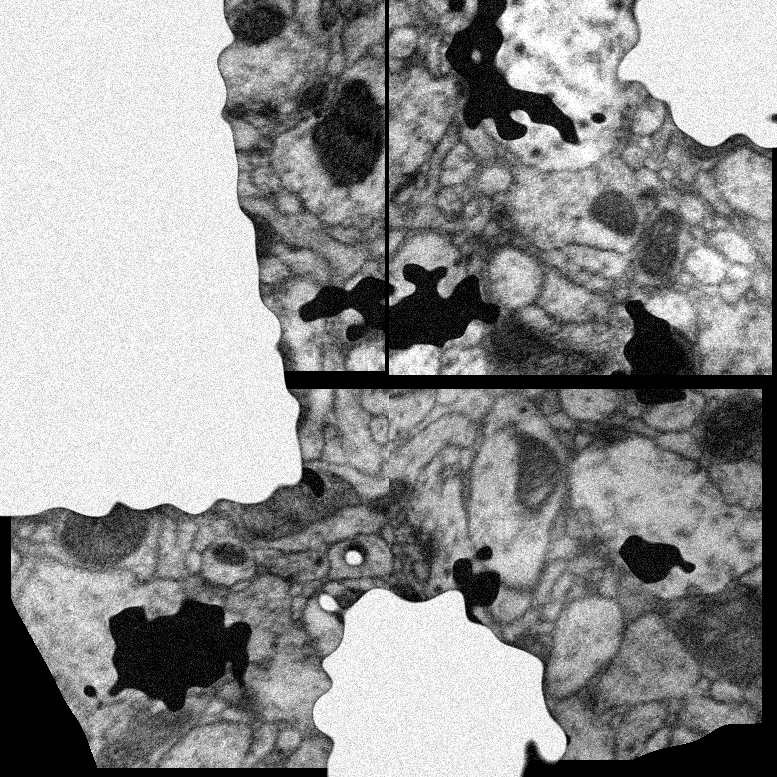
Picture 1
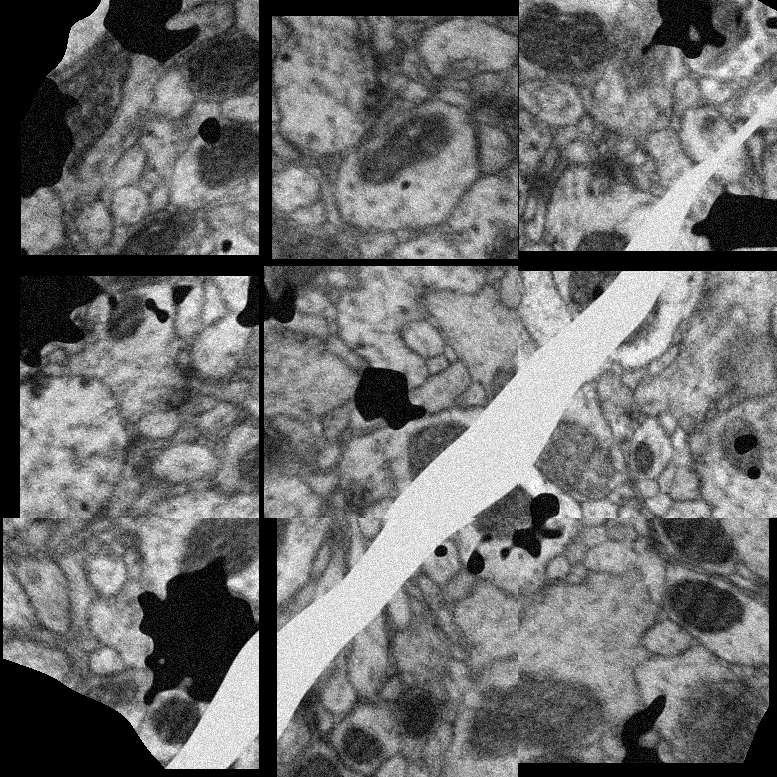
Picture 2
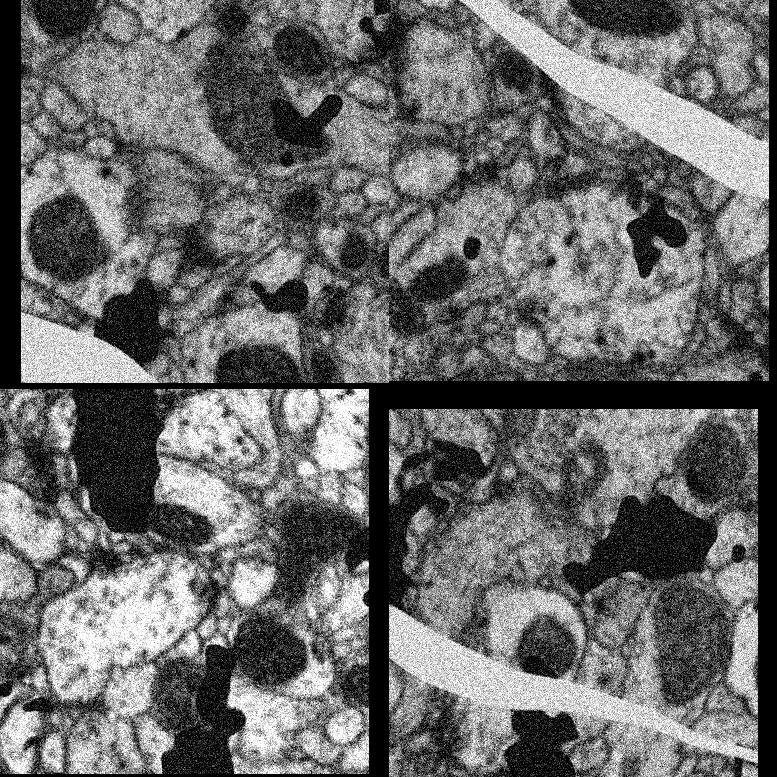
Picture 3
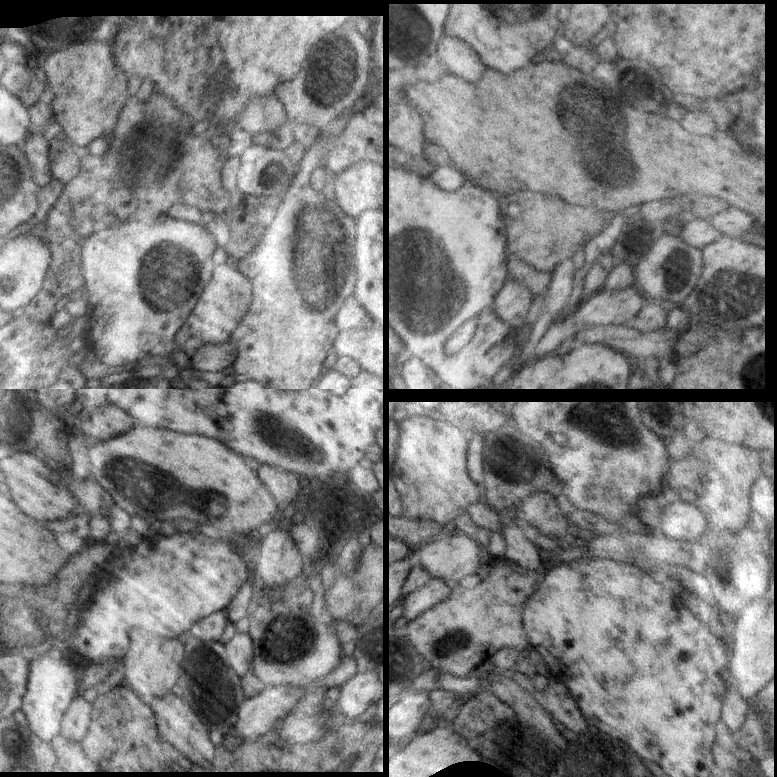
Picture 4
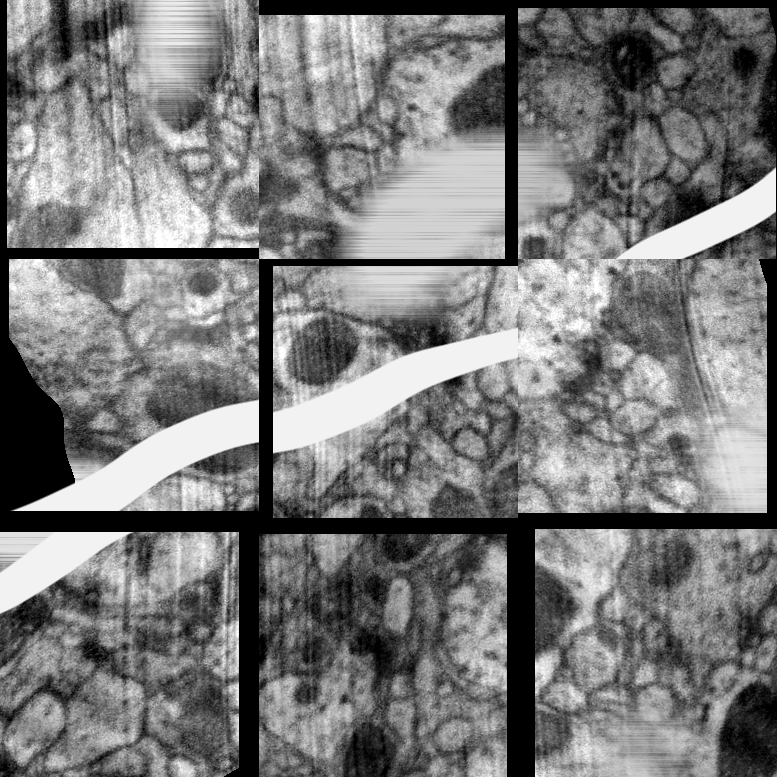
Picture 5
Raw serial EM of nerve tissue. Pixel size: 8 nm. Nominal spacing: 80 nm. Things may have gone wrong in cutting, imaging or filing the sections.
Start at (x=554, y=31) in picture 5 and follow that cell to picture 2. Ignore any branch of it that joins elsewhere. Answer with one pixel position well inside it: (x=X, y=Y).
(x=187, y=325)

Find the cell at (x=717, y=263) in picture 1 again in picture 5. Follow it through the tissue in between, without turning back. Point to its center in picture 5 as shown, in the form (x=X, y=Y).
(x=674, y=70)

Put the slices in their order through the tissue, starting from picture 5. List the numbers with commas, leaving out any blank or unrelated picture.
5, 4, 2, 3, 1

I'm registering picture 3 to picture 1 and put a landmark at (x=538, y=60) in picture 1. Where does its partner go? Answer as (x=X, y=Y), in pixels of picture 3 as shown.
(x=620, y=259)

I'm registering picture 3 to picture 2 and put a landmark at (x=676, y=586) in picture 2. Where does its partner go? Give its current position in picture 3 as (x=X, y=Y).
(x=57, y=31)

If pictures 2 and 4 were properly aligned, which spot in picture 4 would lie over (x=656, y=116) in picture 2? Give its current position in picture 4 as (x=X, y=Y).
(x=18, y=333)

